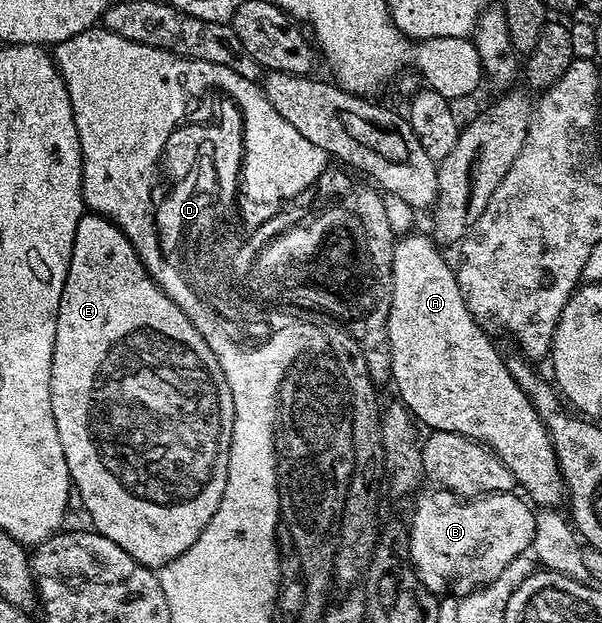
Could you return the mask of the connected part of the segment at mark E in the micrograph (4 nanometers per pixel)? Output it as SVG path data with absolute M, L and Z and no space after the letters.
M93 213L83 214L80 225L76 225L75 231L76 241L72 245L70 268L68 269L68 277L64 281L64 293L60 297L60 309L56 317L56 345L52 353L52 373L50 374L52 417L56 417L56 433L60 433L60 445L64 445L64 461L68 461L68 473L72 480L73 490L76 492L77 498L78 495L82 498L82 503L86 506L86 511L90 514L91 521L94 522L91 523L93 530L100 532L104 537L108 537L108 541L116 541L116 545L120 545L120 549L124 549L124 553L128 553L128 557L132 557L140 565L151 569L161 569L165 563L170 563L176 557L180 557L180 553L188 550L192 545L192 541L196 541L196 537L200 537L200 533L204 533L208 521L212 521L212 513L216 513L216 509L224 497L224 485L228 477L228 457L232 454L230 449L232 425L234 424L232 389L228 389L228 381L224 377L224 369L220 369L220 361L216 361L216 353L212 353L212 349L208 349L208 341L204 341L204 337L200 337L196 325L192 325L192 321L188 321L188 317L184 317L180 305L176 305L172 301L172 297L168 297L158 288L154 278L146 272L146 266L140 261L132 241L128 241L126 234L112 220L105 219L103 215Z

